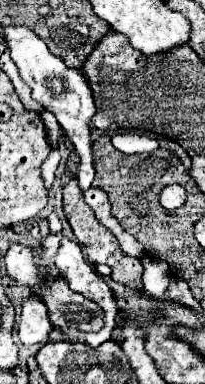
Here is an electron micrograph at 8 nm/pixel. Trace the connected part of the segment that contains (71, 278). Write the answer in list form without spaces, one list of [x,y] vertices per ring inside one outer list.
[[[63,237],[63,241],[61,241],[61,247],[59,247],[57,255],[55,255],[55,265],[57,265],[57,269],[61,271],[61,275],[69,281],[69,287],[71,287],[73,291],[77,291],[77,293],[85,295],[87,299],[95,301],[104,311],[105,325],[103,329],[101,329],[99,333],[84,333],[85,342],[95,348],[101,345],[101,343],[105,343],[105,341],[111,341],[111,339],[113,339],[113,329],[115,329],[115,325],[117,325],[117,323],[115,323],[115,317],[117,317],[117,313],[119,313],[119,307],[117,307],[117,303],[115,303],[113,291],[109,289],[109,285],[103,281],[101,275],[95,273],[93,265],[89,265],[89,261],[85,261],[81,247],[79,247],[75,241],[67,239],[67,237]]]

